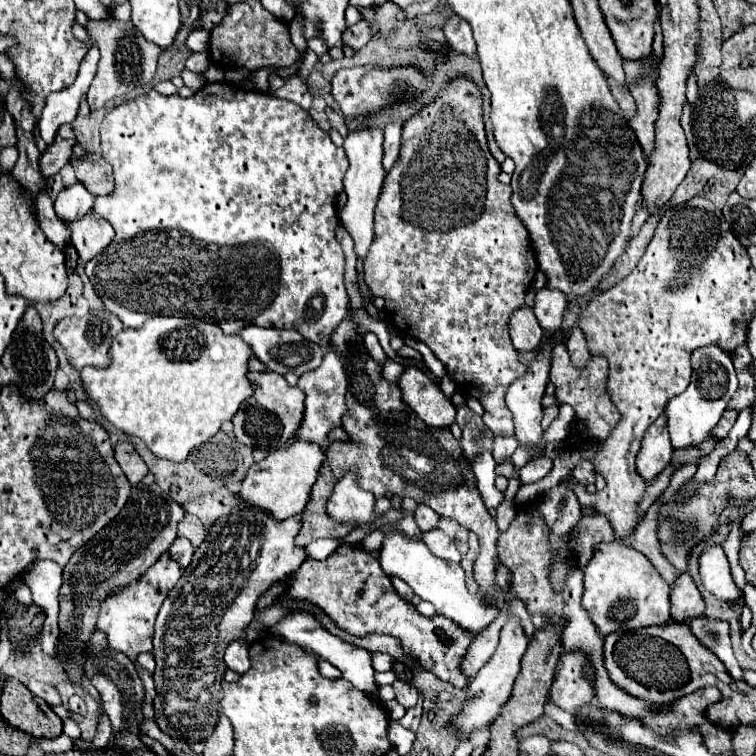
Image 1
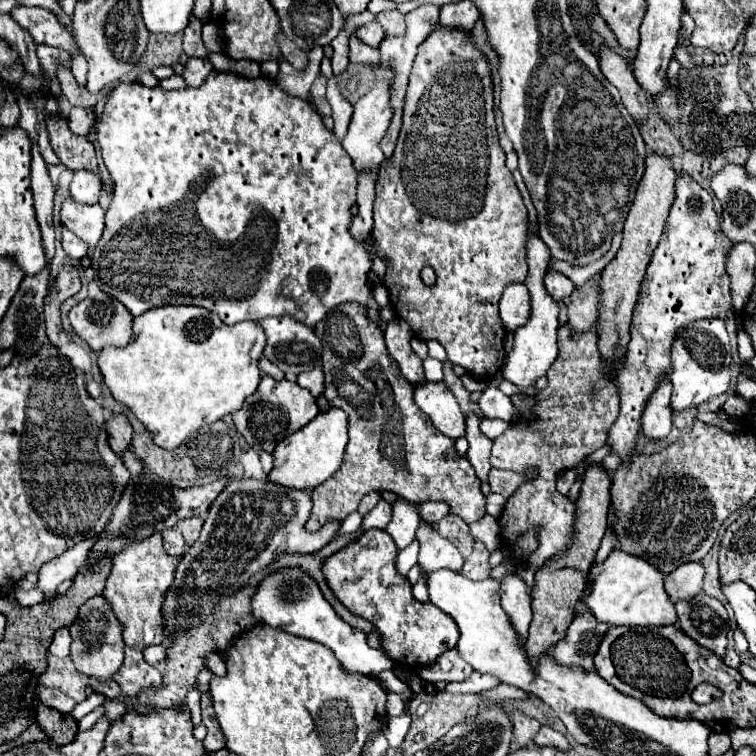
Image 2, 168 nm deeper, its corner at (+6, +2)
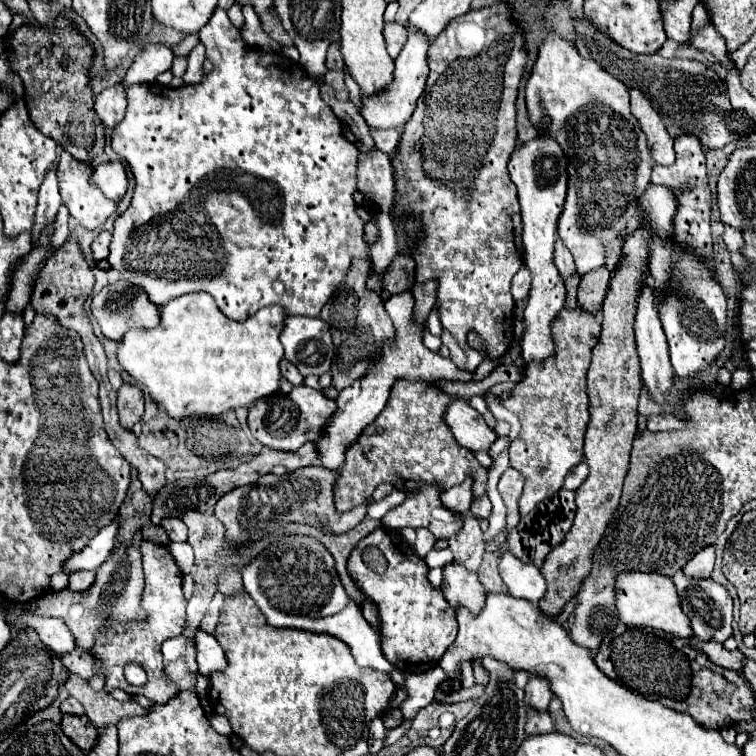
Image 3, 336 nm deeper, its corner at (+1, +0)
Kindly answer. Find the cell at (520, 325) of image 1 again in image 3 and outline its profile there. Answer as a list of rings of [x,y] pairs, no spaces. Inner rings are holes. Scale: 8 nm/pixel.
[[[522,264],[522,268],[516,272],[512,280],[512,296],[514,300],[524,300],[528,292],[530,292],[530,270],[526,268],[526,264]]]

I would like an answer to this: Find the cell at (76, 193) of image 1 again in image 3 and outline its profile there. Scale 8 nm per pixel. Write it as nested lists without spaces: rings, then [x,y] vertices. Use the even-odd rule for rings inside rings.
[[[120,160],[116,162],[106,162],[96,166],[92,182],[100,186],[100,190],[114,202],[120,202],[128,190],[128,176],[126,168]]]

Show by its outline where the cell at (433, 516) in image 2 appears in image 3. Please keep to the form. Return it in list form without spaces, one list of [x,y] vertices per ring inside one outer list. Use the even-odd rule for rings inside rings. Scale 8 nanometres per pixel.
[[[468,476],[468,480],[464,480],[460,486],[454,486],[454,488],[448,488],[444,494],[442,494],[442,502],[446,508],[454,510],[454,512],[468,512],[470,510],[470,504],[472,504],[472,480]]]

